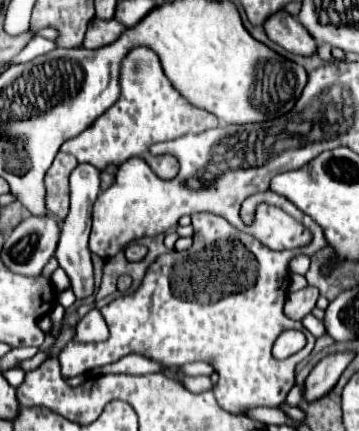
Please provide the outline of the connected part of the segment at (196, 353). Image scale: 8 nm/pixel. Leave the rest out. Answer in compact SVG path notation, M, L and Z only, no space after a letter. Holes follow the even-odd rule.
M262 192L256 194L256 198L286 208L290 216L310 228L314 236L312 242L298 250L274 252L254 236L234 230L234 226L220 216L210 212L192 214L194 244L184 252L174 250L158 256L146 270L136 292L112 300L112 308L108 310L110 338L106 342L68 342L58 356L62 376L78 376L86 370L118 362L128 354L140 354L170 368L202 360L220 376L220 386L214 386L214 396L224 410L242 414L248 408L276 408L282 404L294 386L296 364L312 352L316 340L300 322L288 320L282 312L290 284L286 266L298 254L316 254L326 246L326 238L322 228L284 196ZM272 198L278 198L278 202ZM284 330L300 330L306 334L308 342L298 354L286 360L276 360L272 356L272 344Z

